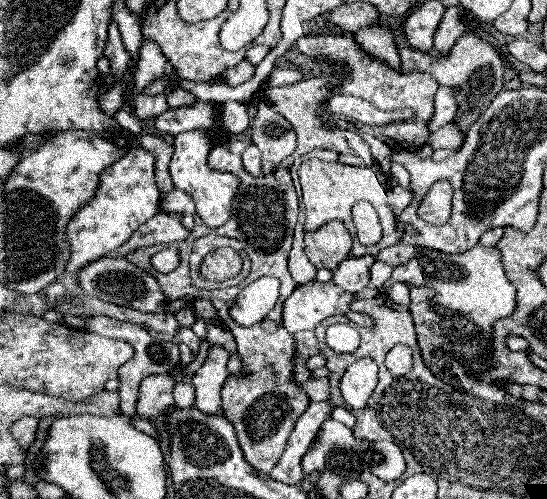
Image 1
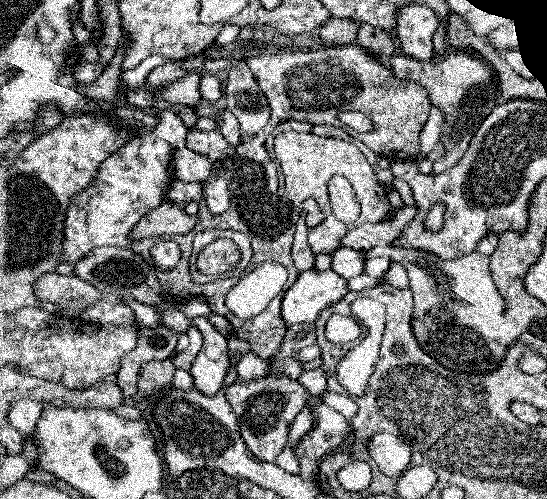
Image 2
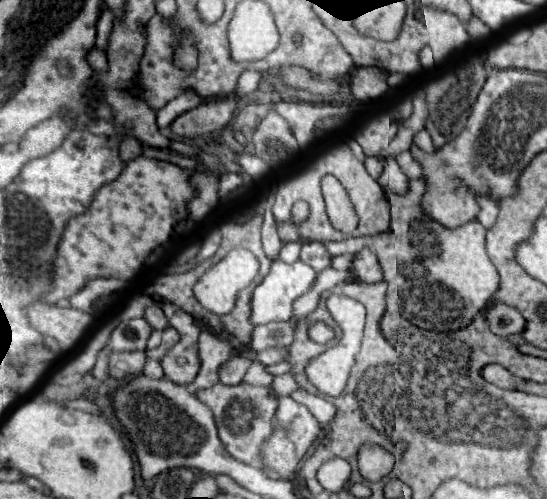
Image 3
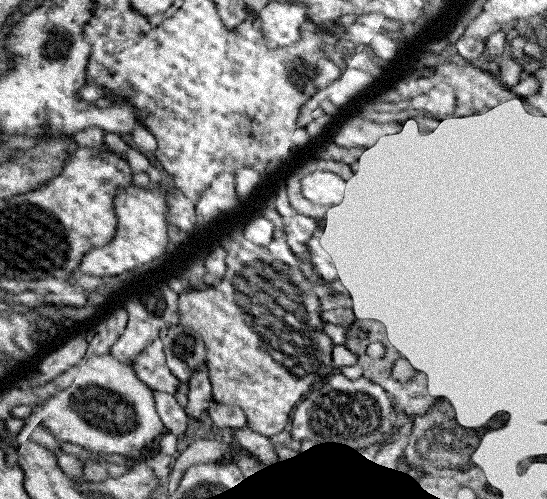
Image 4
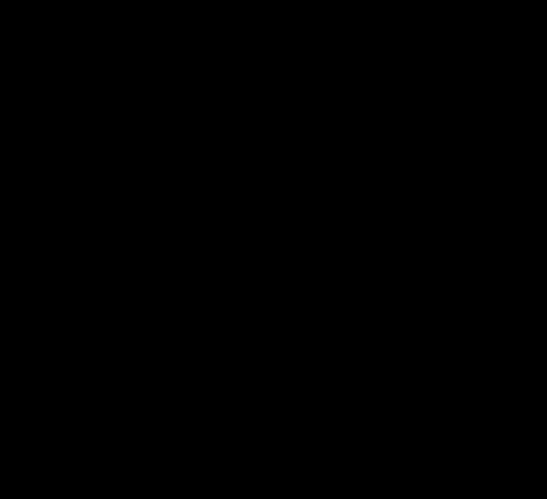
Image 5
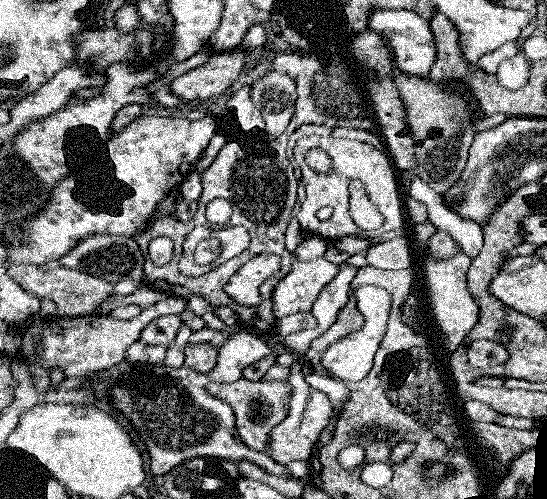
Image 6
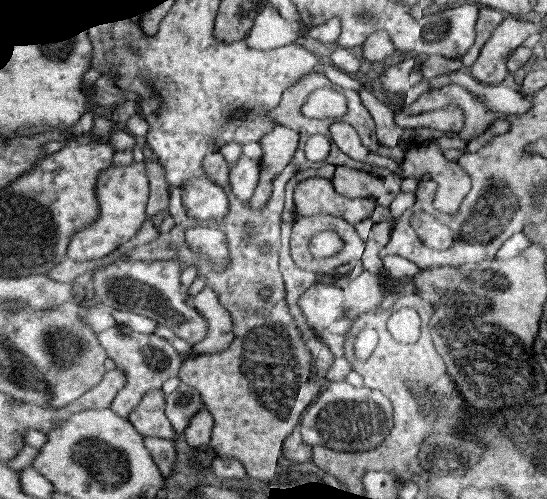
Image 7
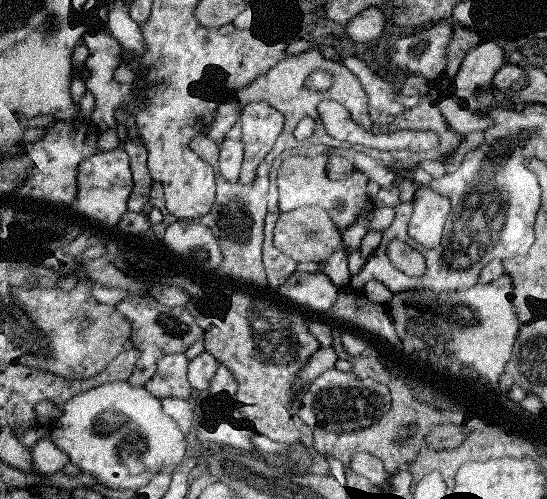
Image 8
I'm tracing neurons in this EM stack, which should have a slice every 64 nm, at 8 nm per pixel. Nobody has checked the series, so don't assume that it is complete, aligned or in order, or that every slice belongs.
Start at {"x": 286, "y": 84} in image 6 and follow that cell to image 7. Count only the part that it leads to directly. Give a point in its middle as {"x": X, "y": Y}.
{"x": 278, "y": 147}

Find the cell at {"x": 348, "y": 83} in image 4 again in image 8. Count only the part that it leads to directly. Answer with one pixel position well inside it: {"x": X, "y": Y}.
{"x": 320, "y": 80}

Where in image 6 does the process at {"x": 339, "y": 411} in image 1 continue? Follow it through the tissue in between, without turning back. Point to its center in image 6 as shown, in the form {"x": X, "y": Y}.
{"x": 336, "y": 391}

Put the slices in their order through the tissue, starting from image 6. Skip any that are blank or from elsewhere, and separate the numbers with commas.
6, 3, 2, 1, 8, 7, 4

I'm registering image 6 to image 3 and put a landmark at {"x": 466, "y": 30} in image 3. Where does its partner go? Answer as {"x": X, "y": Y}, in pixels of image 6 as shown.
{"x": 433, "y": 31}

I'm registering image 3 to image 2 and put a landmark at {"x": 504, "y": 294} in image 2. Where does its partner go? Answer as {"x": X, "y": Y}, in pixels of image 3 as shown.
{"x": 508, "y": 272}

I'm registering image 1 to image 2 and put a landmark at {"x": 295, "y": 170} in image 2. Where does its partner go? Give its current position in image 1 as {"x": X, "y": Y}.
{"x": 318, "y": 196}

